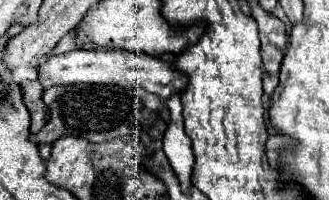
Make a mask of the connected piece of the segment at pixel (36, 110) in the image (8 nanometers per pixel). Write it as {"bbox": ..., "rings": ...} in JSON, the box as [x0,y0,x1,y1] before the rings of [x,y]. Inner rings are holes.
{"bbox":[19,79,47,133],"rings":[[[35,79],[35,81],[21,81],[19,83],[21,89],[23,89],[23,101],[31,113],[31,133],[37,133],[45,123],[47,123],[47,107],[41,99],[43,95],[43,87],[41,83]]]}

